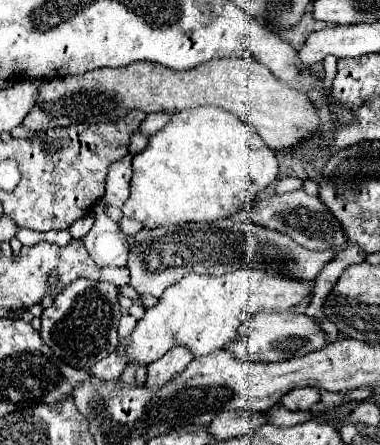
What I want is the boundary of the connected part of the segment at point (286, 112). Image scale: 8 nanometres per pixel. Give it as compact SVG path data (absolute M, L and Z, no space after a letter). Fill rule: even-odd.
M248 57L212 59L186 71L174 71L148 61L132 63L124 69L96 69L76 77L46 79L38 87L38 97L40 99L22 121L22 127L32 133L44 133L46 129L74 123L116 121L130 109L140 109L144 113L176 113L202 105L226 109L238 119L250 123L272 149L294 147L308 133L320 129L318 109L312 105L308 95L292 89L290 85L278 83L262 63ZM254 79L258 79L256 87Z

